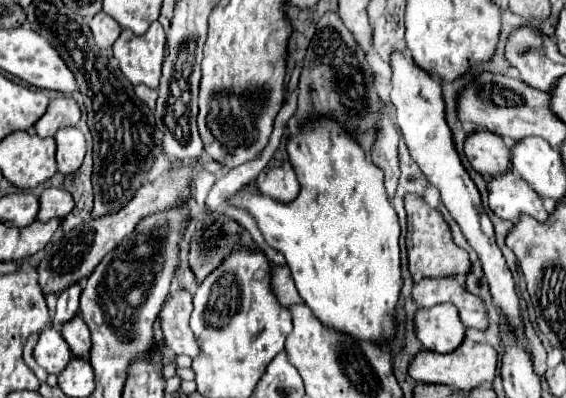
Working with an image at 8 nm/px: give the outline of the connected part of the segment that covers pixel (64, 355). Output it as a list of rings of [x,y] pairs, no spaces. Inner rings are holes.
[[[49,328],[39,334],[33,356],[35,356],[37,364],[43,366],[49,374],[59,374],[67,366],[67,362],[71,358],[71,350],[69,350],[67,342],[63,340],[63,336],[59,334],[59,330]]]

